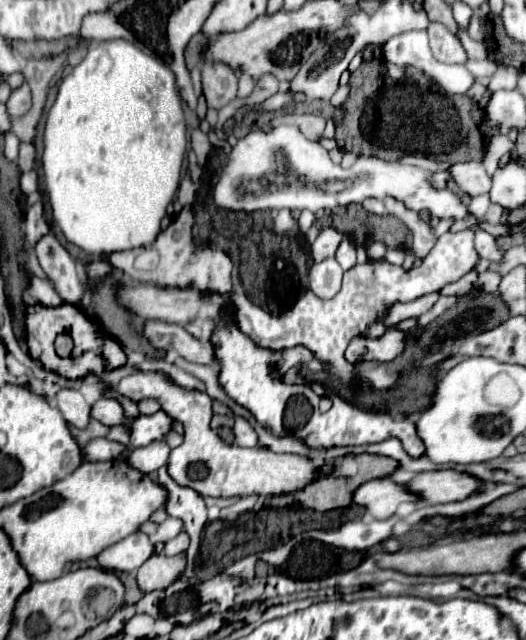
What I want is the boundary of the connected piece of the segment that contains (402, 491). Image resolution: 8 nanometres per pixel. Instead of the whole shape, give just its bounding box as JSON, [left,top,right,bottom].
[352,468,418,520]

